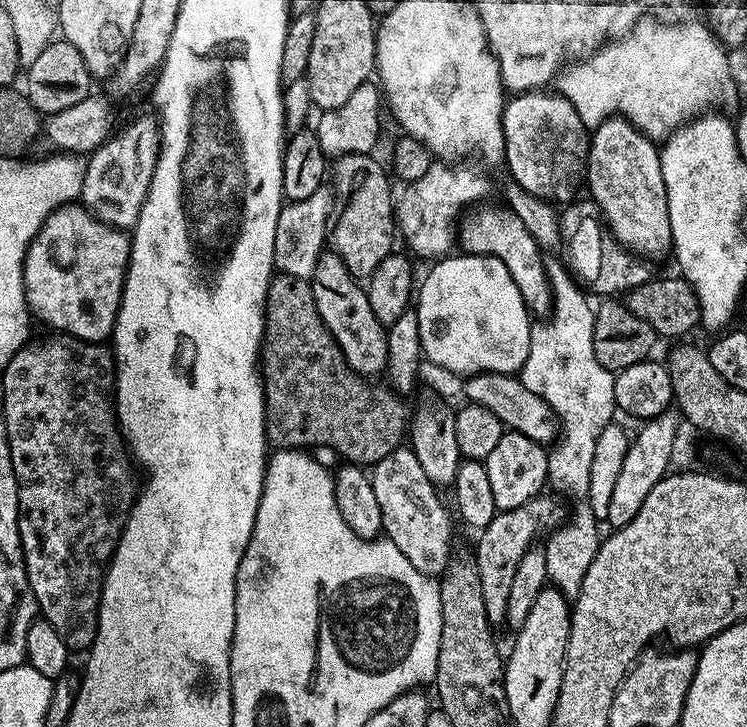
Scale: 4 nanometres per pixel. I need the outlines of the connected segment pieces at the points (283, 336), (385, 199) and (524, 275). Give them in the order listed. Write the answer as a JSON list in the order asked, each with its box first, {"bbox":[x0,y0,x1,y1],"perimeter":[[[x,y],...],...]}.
[{"bbox":[260,275,410,466],"perimeter":[[[273,275],[268,287],[268,303],[264,306],[264,343],[260,345],[260,367],[264,381],[264,432],[267,434],[267,440],[271,447],[278,450],[281,448],[299,448],[302,450],[320,445],[331,446],[343,461],[361,466],[374,466],[393,450],[401,447],[402,438],[404,436],[405,439],[410,424],[410,408],[403,404],[405,401],[391,387],[383,384],[383,388],[382,385],[376,384],[380,382],[373,382],[371,379],[360,376],[346,362],[342,350],[337,346],[336,340],[318,314],[318,306],[314,302],[314,294],[309,281],[297,276]]]},{"bbox":[328,152,398,278],"perimeter":[[[366,152],[337,156],[333,163],[336,165],[330,168],[330,187],[334,195],[332,215],[328,221],[328,240],[331,251],[346,262],[346,270],[357,278],[372,276],[374,270],[378,270],[378,262],[393,255],[392,243],[396,238],[398,240],[393,181],[386,168],[384,173],[383,166],[374,157]]]},{"bbox":[458,202,552,318],"perimeter":[[[489,202],[472,206],[463,213],[458,222],[458,244],[465,253],[474,256],[493,256],[502,262],[506,262],[506,270],[518,282],[518,290],[526,298],[536,296],[536,304],[531,305],[530,312],[533,317],[544,318],[552,310],[551,284],[547,280],[546,270],[543,269],[541,245],[526,230],[520,218],[507,206],[495,208]]]}]

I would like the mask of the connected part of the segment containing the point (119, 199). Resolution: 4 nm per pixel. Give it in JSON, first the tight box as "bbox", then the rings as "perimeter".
{"bbox":[80,115,160,230],"perimeter":[[[151,115],[149,116],[126,125],[121,132],[119,129],[87,157],[86,182],[82,182],[80,200],[92,215],[97,216],[102,223],[109,224],[111,228],[131,230],[136,227],[138,214],[144,205],[150,182],[154,178],[154,166],[160,153],[160,129],[157,121]]]}

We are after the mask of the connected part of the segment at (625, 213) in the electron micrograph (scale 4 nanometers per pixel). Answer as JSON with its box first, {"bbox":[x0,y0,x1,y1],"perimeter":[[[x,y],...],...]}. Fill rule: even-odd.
{"bbox":[586,120,672,258],"perimeter":[[[603,120],[591,133],[586,165],[586,188],[592,191],[613,236],[641,258],[672,252],[670,210],[666,206],[666,182],[662,176],[660,148],[631,120]]]}

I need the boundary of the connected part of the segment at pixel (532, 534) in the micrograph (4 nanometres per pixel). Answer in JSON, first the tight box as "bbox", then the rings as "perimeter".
{"bbox":[474,494,561,622],"perimeter":[[[548,494],[535,496],[522,506],[505,512],[497,511],[490,526],[479,529],[480,541],[476,544],[474,559],[478,566],[478,578],[482,582],[482,598],[486,598],[486,614],[493,622],[503,621],[506,614],[506,600],[510,598],[510,585],[514,583],[514,570],[522,562],[522,554],[537,543],[540,527],[552,530],[561,523],[560,508]]]}

